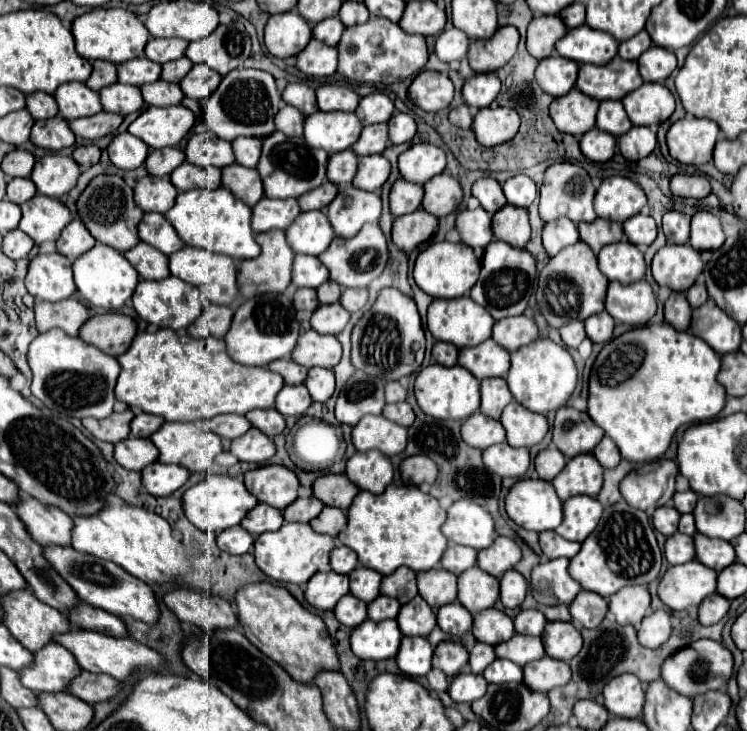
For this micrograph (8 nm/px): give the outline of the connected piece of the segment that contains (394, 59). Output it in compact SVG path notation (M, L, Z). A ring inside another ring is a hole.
M371 17L367 23L347 27L339 45L339 67L337 71L357 83L397 83L419 73L427 63L427 45L423 35L409 35L397 23L385 17Z

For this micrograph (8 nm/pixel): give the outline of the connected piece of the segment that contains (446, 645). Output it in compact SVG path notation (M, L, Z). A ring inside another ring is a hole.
M443 641L435 647L433 667L441 669L447 677L455 677L461 671L461 667L467 665L467 659L469 659L469 653L461 643Z

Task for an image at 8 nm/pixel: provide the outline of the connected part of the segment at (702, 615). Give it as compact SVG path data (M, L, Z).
M713 593L711 597L703 599L703 605L699 605L699 621L703 625L715 625L719 623L729 611L729 599L725 599L719 593Z

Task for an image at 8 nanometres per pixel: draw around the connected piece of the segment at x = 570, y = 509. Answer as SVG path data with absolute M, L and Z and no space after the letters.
M575 495L563 503L563 523L555 529L561 537L583 543L585 537L597 527L603 507L595 497Z

